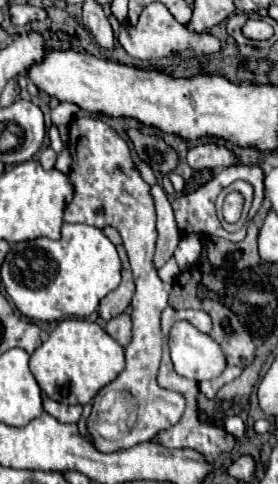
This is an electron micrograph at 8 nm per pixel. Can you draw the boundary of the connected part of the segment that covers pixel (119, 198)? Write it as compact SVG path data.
M75 116L69 124L69 152L73 156L69 180L73 184L73 200L65 208L65 222L73 224L89 224L97 228L113 226L119 230L123 238L123 246L129 256L129 264L133 270L133 278L137 284L137 292L131 302L131 318L133 318L133 340L125 348L125 370L109 385L111 390L127 390L139 402L139 416L135 426L127 436L115 442L103 440L93 428L89 428L89 436L99 452L115 452L127 450L135 444L149 442L159 430L165 430L179 422L185 400L181 394L165 390L157 384L157 370L161 362L161 326L159 316L168 306L172 284L161 282L157 276L157 268L153 266L155 252L155 204L151 196L151 186L141 178L129 144L103 120L91 116Z

